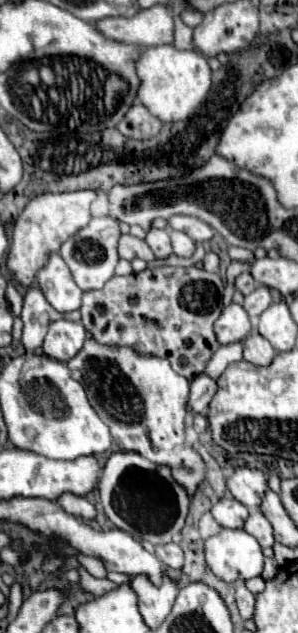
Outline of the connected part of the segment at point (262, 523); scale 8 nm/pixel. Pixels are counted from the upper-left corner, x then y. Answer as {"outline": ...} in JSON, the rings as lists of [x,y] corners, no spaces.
{"outline":[[[259,510],[253,512],[253,514],[247,518],[247,522],[245,522],[245,530],[247,530],[251,536],[255,536],[263,548],[275,544],[275,538],[273,538],[273,526],[269,524],[269,520],[267,520]]]}

